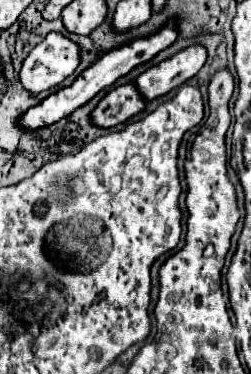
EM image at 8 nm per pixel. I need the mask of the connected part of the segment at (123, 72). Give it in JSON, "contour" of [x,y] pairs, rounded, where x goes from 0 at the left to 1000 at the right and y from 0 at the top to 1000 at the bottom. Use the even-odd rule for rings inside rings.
{"contour":[[[633,80],[633,91],[610,91],[610,96],[594,96],[594,102],[554,102],[554,107],[522,112],[522,118],[498,118],[498,123],[482,123],[482,128],[458,128],[458,134],[410,144],[402,155],[386,155],[386,166],[371,166],[355,182],[339,182],[339,187],[307,203],[307,214],[299,214],[283,230],[235,235],[227,246],[195,251],[179,267],[163,267],[147,283],[131,283],[131,289],[116,289],[108,299],[92,299],[92,310],[76,316],[76,332],[68,332],[68,337],[76,337],[84,348],[131,353],[131,348],[155,348],[155,342],[179,342],[179,337],[219,332],[227,321],[275,310],[275,305],[283,305],[291,294],[307,294],[315,283],[347,278],[347,273],[355,273],[378,251],[394,251],[410,235],[434,235],[450,219],[466,219],[466,209],[506,203],[530,182],[546,182],[554,171],[594,166],[618,144],[633,144],[633,139],[657,134],[657,128],[665,128],[665,118],[657,118],[657,107],[641,107],[641,80]]]}

